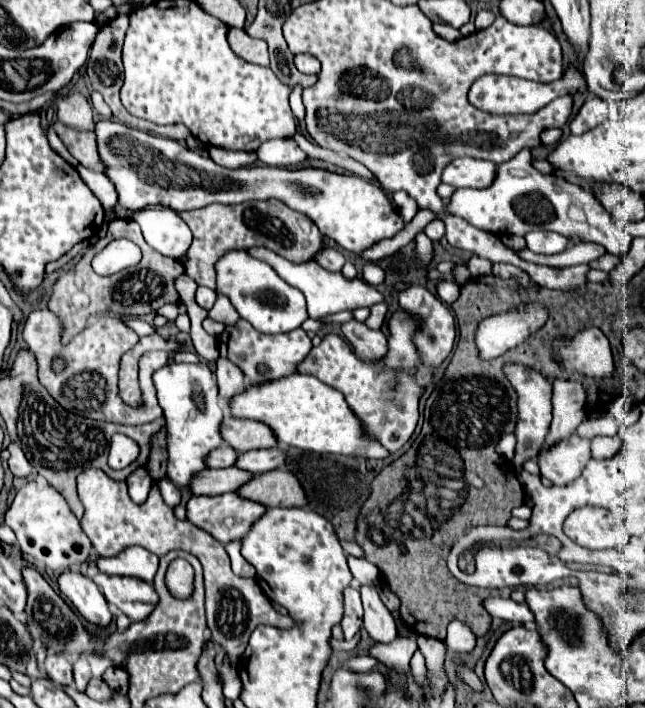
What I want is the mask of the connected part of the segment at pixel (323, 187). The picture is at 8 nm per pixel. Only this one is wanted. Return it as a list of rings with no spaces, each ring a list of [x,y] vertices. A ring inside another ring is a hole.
[[[99,120],[95,132],[99,156],[107,166],[105,174],[117,186],[119,204],[129,210],[161,204],[177,212],[189,212],[205,204],[241,204],[275,198],[309,216],[327,238],[353,254],[361,254],[379,240],[393,238],[405,226],[403,218],[393,212],[387,194],[377,184],[359,176],[341,176],[317,168],[287,170],[263,164],[231,170],[175,140],[133,130],[117,120]]]

